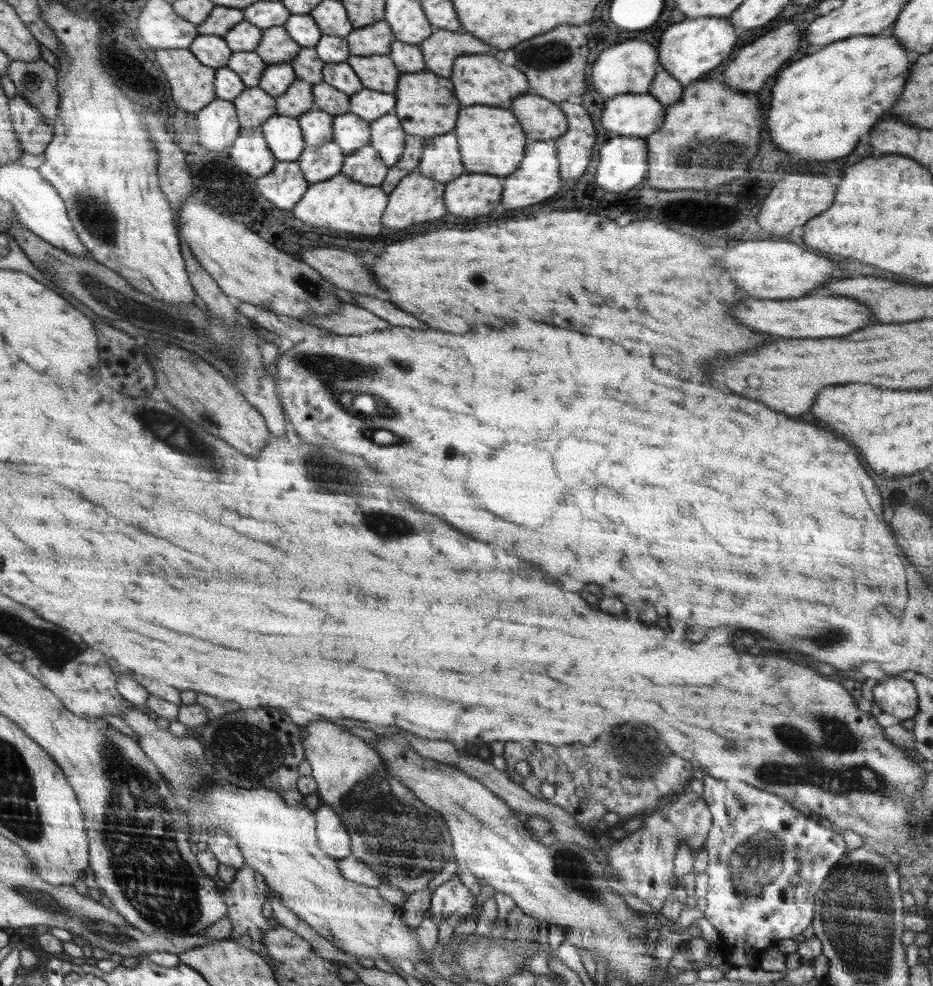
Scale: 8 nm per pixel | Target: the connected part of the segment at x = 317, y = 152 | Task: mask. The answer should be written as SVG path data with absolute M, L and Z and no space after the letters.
M328 142L320 147L308 147L299 157L297 163L303 176L311 183L323 182L342 174L346 154L334 142Z

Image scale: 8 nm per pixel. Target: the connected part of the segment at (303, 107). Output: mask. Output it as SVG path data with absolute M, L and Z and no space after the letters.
M296 79L284 94L275 99L276 115L299 117L314 108L313 84Z

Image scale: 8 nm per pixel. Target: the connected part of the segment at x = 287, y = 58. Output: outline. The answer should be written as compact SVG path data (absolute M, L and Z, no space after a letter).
M282 25L264 29L263 38L255 51L268 65L272 65L280 62L290 63L301 49L302 46Z

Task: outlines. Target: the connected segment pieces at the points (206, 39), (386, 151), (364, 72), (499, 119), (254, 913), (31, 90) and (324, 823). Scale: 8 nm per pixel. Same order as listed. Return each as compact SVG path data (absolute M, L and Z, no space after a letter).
M200 34L189 49L201 62L212 68L226 67L232 55L227 40L218 35Z
M390 111L371 122L370 130L370 145L375 148L388 168L395 166L403 156L408 135L404 132L402 121L396 111Z
M350 55L346 62L354 69L364 87L393 94L397 91L402 74L390 56Z
M468 106L460 112L460 128L456 128L457 140L460 140L460 154L466 172L484 172L494 176L512 174L526 150L526 136L510 110L490 108L490 106Z
M244 866L237 870L234 880L226 887L223 894L223 900L226 902L228 916L232 922L232 932L230 939L244 945L248 949L256 951L264 960L270 960L267 956L267 950L261 943L261 938L270 928L268 919L264 917L262 908L264 904L270 904L270 889L265 882L265 878L255 868Z
M44 59L24 62L12 61L9 78L16 86L16 92L34 105L52 127L57 119L59 92L57 69Z
M323 804L315 812L315 820L320 848L328 856L342 859L352 853L350 833L335 809Z

